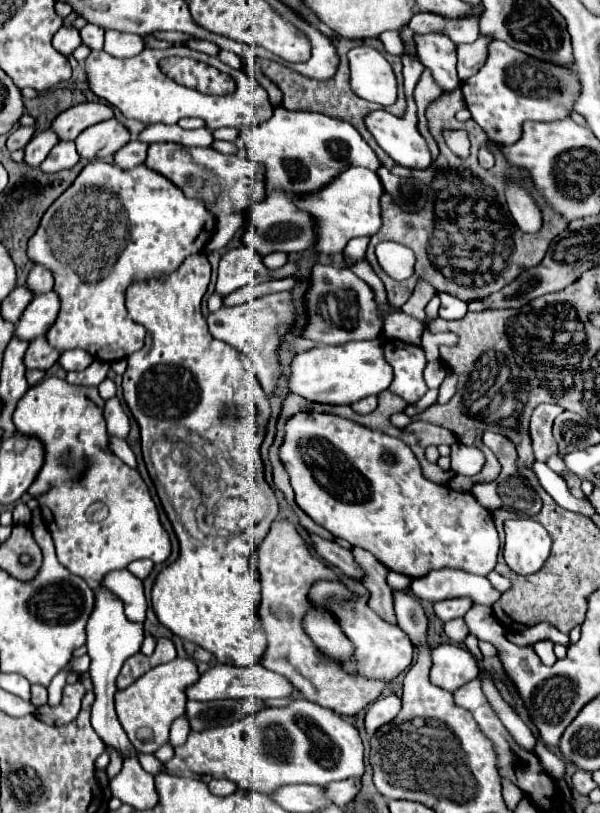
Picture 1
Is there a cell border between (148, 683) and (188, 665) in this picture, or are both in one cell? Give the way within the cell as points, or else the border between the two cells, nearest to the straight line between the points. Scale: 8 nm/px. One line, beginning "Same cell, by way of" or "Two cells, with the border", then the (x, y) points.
Same cell, by way of (168, 668)

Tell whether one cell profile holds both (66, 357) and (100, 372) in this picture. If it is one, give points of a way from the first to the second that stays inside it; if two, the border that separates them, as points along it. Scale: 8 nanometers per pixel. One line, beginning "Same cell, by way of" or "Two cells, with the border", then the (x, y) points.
Two cells, with the border (68, 371), (81, 372), (81, 370), (85, 370), (85, 368), (88, 368), (94, 362), (94, 360)

